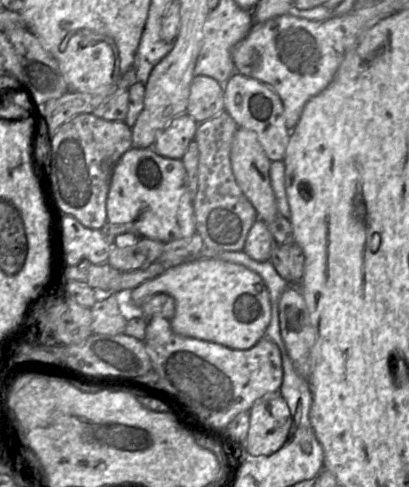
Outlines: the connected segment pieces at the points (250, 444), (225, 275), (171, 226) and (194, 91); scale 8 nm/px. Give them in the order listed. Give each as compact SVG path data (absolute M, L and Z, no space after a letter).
M279 391L258 399L249 414L243 456L269 456L278 451L287 441L292 423L290 409Z
M200 259L174 266L132 289L131 300L134 305L142 306L149 297L158 293L168 294L175 300L175 314L170 320L174 333L214 342L235 350L250 349L265 337L271 318L269 294L262 278L242 265L219 259Z
M153 147L127 150L114 166L106 199L107 222L132 224L142 237L168 243L196 233L193 200L179 159L158 155Z
M195 76L191 82L186 113L197 123L219 115L224 110L222 84L208 76Z

